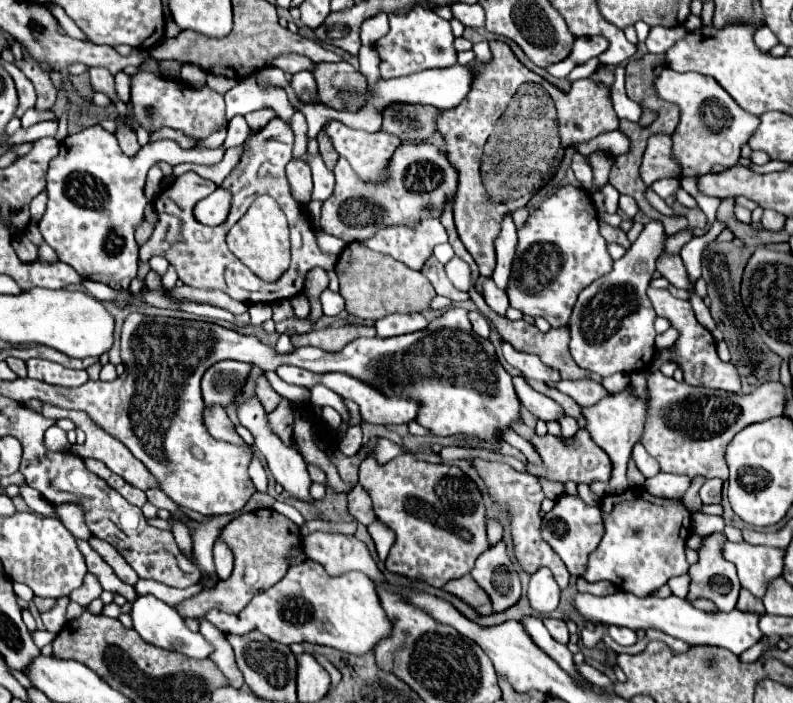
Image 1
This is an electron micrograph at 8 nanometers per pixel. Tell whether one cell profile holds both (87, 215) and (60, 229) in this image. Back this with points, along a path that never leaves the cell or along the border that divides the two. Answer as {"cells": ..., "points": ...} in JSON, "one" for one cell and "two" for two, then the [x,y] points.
{"cells":"one","points":[[74,227]]}

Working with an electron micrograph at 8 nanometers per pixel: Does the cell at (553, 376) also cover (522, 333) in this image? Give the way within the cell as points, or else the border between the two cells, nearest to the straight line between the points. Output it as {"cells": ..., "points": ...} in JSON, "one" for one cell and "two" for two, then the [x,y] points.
{"cells":"two","points":[[503,341],[511,344],[519,352],[538,356],[543,364],[558,370],[562,379]]}

